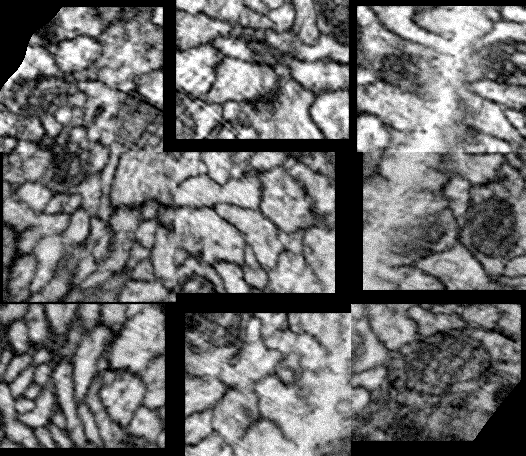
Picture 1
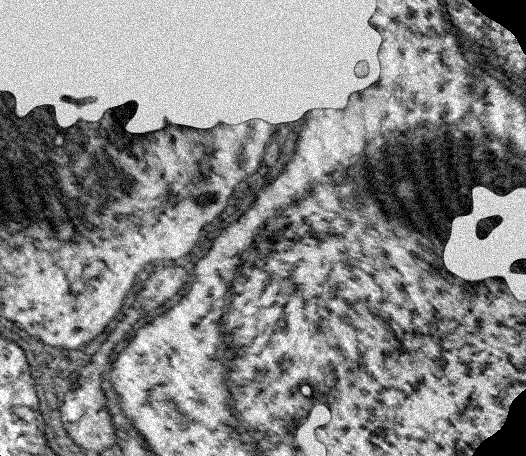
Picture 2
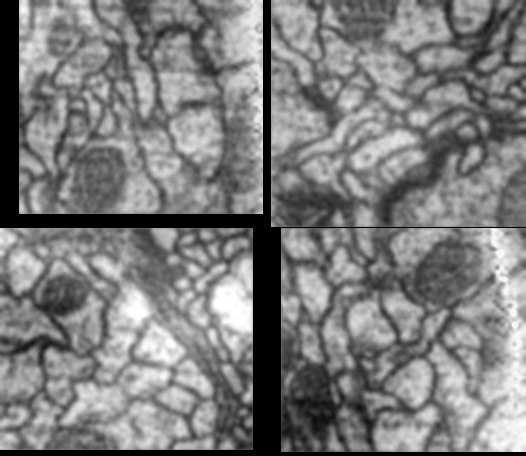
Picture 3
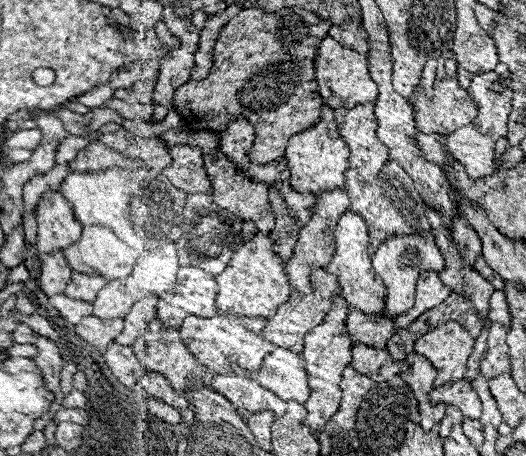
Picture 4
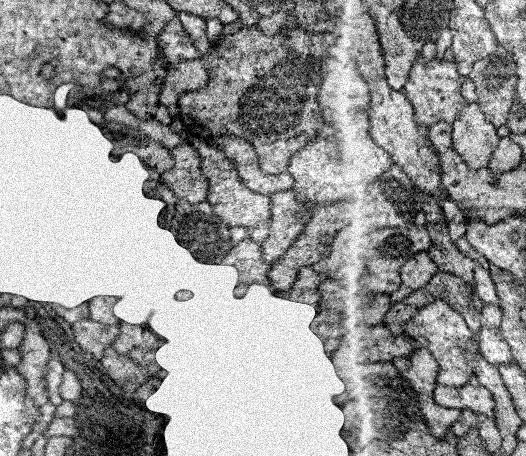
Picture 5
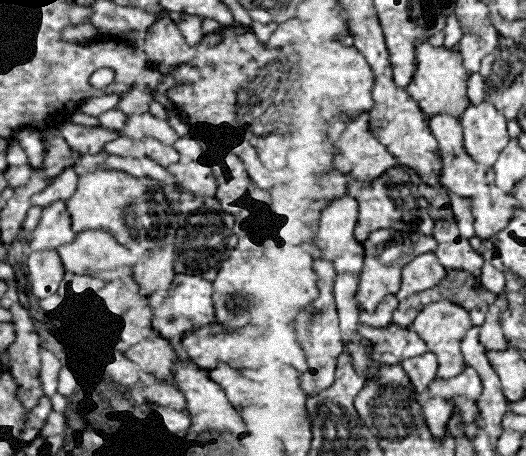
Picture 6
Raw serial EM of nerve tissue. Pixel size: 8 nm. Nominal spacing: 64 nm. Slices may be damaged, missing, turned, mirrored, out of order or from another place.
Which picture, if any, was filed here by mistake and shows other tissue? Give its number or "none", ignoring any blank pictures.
2

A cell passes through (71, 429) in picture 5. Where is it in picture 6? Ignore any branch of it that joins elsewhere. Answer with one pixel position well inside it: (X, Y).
(56, 425)

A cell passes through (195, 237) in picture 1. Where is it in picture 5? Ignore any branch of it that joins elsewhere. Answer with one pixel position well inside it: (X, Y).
(241, 209)

